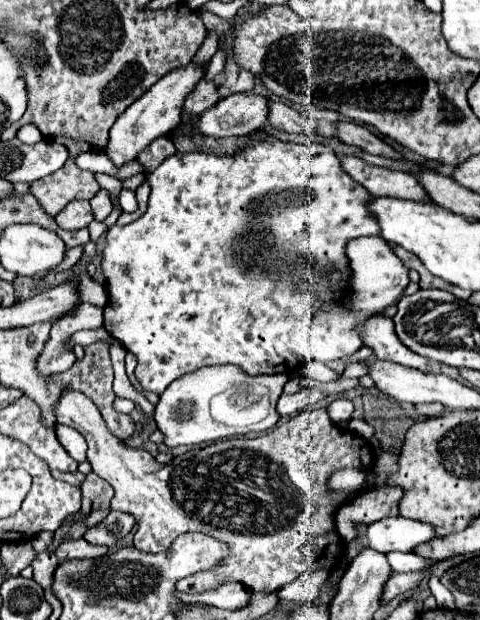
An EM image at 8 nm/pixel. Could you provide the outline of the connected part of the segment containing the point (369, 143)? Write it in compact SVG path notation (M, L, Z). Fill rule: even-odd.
M338 122L336 126L336 138L344 144L358 146L370 154L386 156L386 158L396 158L400 156L392 146L384 144L378 136L374 136L366 126L360 126L356 122Z

